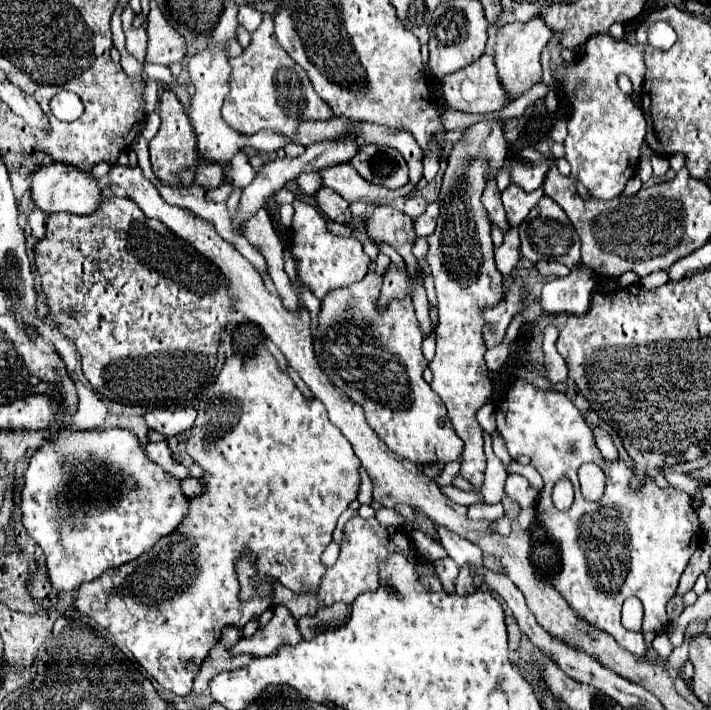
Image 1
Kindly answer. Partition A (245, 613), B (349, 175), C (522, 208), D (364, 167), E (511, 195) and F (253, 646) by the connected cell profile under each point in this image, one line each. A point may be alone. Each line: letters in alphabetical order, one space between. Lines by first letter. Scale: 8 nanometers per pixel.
A
B
C E
D
F

